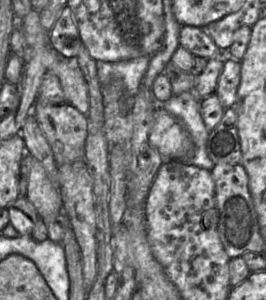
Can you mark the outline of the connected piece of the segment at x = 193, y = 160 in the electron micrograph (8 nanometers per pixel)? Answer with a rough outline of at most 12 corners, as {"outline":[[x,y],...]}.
{"outline":[[194,91],[172,95],[160,105],[183,125],[195,144],[190,164],[212,172],[210,131]]}

